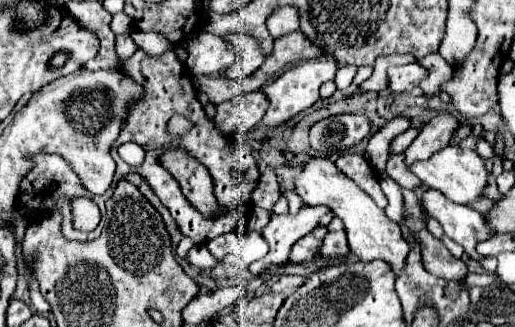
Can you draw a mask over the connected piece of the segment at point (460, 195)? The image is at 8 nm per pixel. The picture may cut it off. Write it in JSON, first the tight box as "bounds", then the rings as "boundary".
{"bounds":[412,146,488,204],"boundary":[[[462,146],[444,148],[440,152],[436,152],[430,160],[416,162],[412,166],[412,172],[426,186],[440,190],[446,198],[450,198],[452,202],[458,202],[458,204],[472,204],[472,202],[484,198],[484,190],[488,188],[488,168],[486,168],[486,162],[472,148],[462,148]]]}

